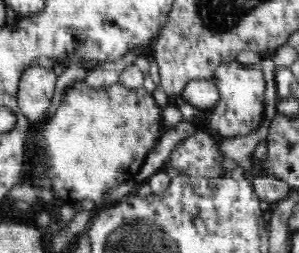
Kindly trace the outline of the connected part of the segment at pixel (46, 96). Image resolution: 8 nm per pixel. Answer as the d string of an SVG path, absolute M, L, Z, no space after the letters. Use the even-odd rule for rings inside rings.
M37 66L28 69L21 77L17 90L17 101L21 113L32 123L39 123L45 118L51 107L51 98L57 81L50 66Z

